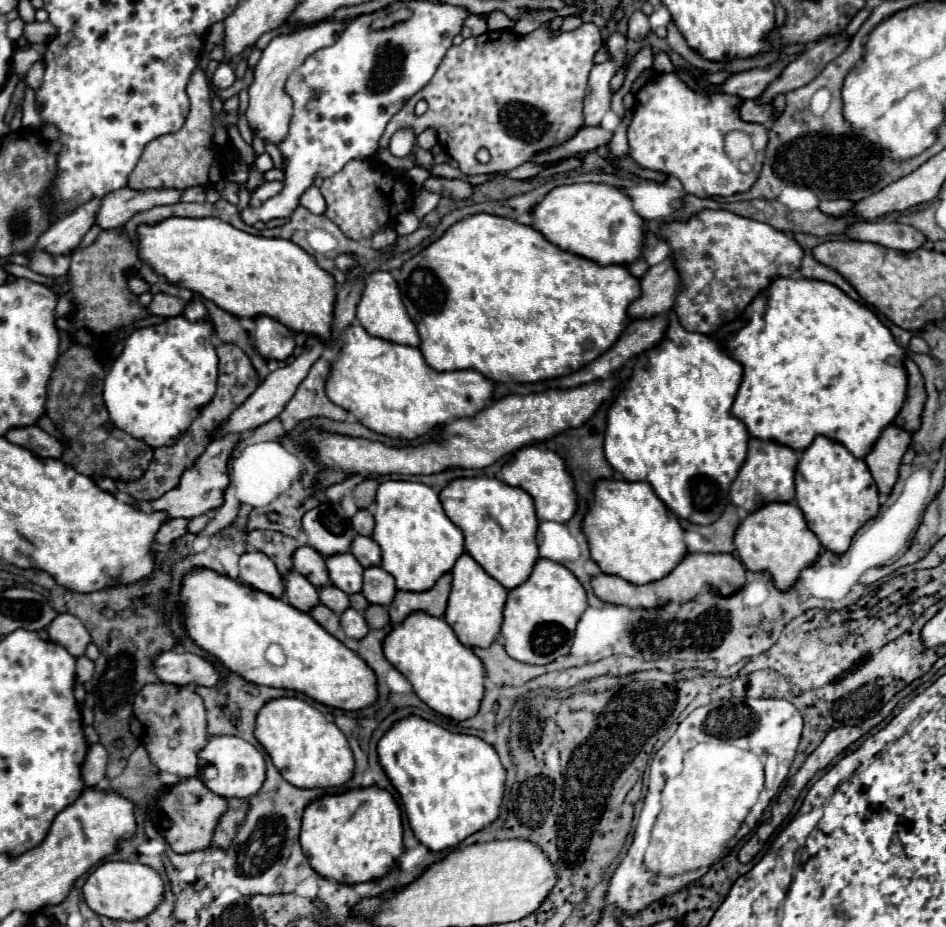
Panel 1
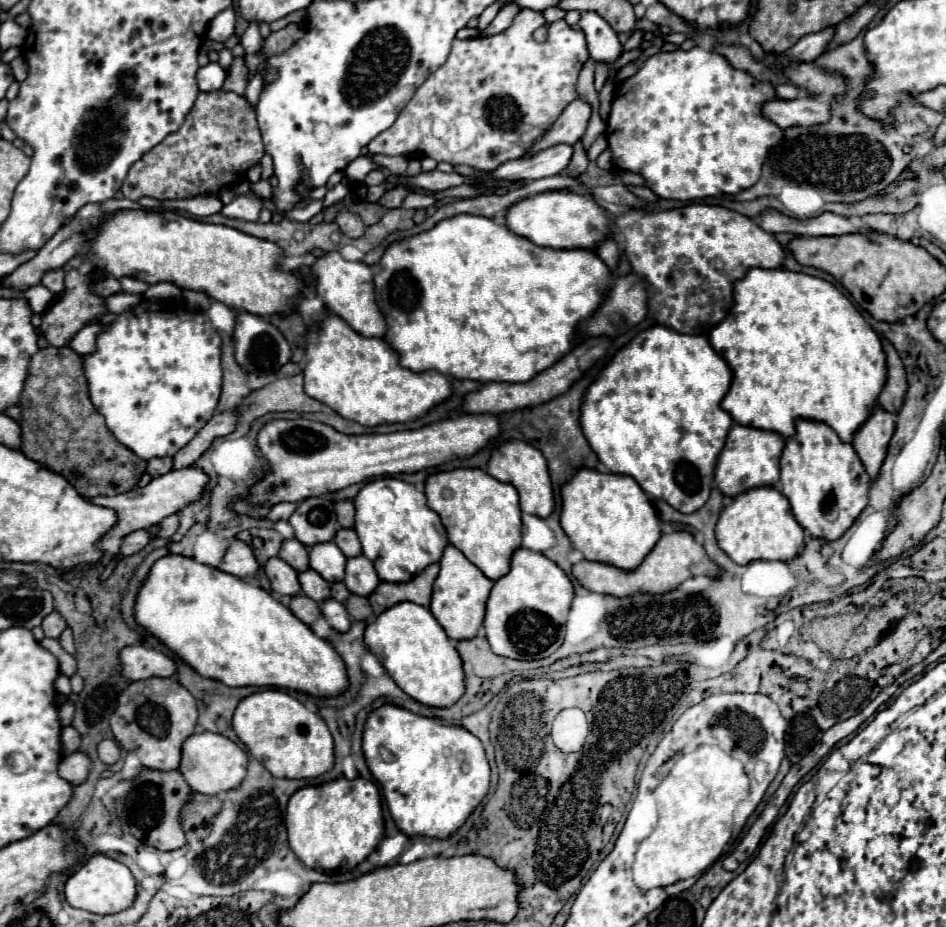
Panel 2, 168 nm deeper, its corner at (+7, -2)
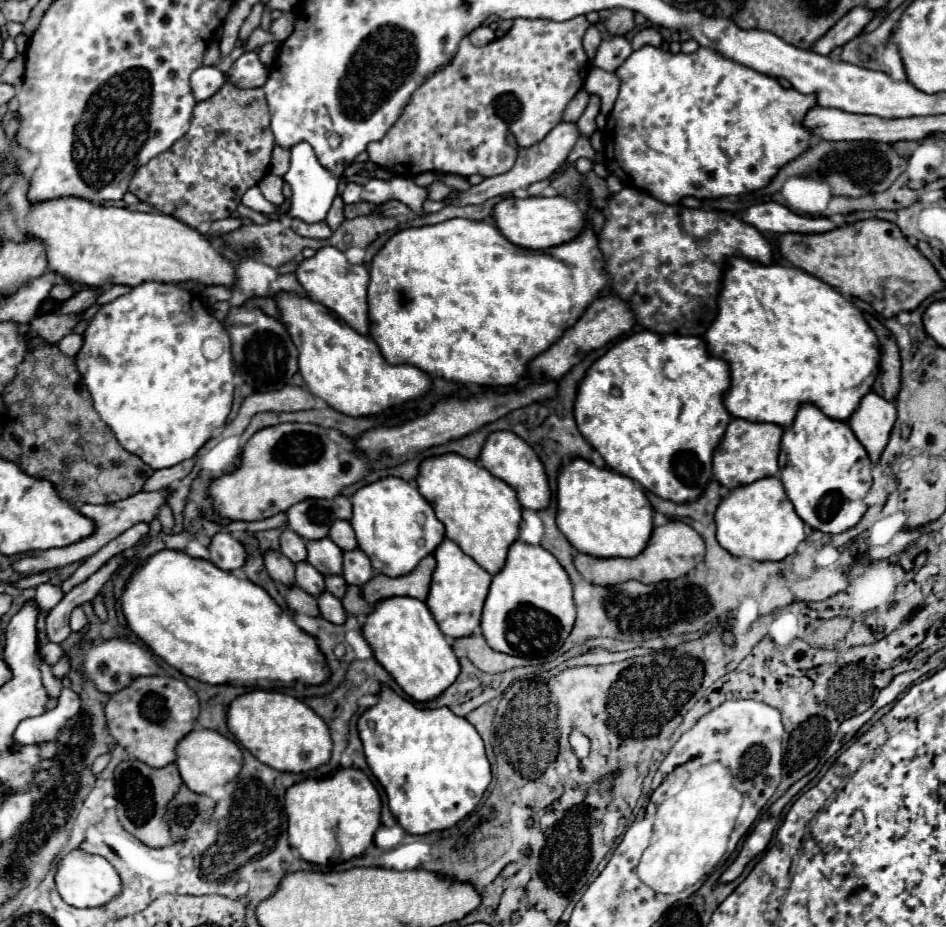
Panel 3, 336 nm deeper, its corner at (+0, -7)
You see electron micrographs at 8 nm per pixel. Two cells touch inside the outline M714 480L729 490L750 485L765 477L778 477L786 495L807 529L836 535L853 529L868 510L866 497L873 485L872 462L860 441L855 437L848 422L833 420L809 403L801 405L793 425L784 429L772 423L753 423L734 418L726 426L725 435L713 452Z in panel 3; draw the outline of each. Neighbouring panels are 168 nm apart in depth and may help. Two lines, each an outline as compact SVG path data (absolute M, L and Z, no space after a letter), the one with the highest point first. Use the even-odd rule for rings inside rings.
M809 403L801 405L795 414L793 425L784 429L778 462L780 472L778 479L783 483L789 501L799 518L805 522L807 529L836 535L853 529L865 516L868 510L866 497L873 485L872 462L848 422L827 417L815 405Z
M734 418L729 422L729 426L726 426L725 435L713 452L714 480L723 487L733 490L765 477L780 476L778 458L783 432L784 427L779 425L753 423L746 419Z

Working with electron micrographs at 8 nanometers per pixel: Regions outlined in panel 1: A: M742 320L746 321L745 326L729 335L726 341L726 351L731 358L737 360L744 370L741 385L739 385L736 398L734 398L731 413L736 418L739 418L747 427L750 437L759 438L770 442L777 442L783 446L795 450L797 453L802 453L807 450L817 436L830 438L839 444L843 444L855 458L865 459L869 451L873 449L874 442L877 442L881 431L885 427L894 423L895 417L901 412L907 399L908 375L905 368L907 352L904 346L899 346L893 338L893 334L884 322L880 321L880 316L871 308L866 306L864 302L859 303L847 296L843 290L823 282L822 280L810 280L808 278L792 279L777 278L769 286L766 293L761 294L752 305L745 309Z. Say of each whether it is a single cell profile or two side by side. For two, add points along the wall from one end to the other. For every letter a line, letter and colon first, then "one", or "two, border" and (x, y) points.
A: one

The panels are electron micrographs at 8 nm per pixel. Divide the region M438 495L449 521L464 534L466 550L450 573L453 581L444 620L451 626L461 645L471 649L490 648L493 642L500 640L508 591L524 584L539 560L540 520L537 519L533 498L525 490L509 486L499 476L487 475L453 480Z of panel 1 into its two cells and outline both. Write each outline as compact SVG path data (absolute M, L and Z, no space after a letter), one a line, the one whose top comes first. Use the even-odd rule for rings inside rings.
M487 475L453 480L438 495L449 521L459 527L464 534L466 553L469 553L489 576L495 578L508 591L524 584L539 560L540 520L537 519L533 498L525 490L509 486L499 476L488 477Z
M464 553L453 566L453 581L444 620L451 626L461 645L468 648L490 648L493 642L500 640L503 624L503 609L507 603L508 590L492 578L473 560L469 553Z

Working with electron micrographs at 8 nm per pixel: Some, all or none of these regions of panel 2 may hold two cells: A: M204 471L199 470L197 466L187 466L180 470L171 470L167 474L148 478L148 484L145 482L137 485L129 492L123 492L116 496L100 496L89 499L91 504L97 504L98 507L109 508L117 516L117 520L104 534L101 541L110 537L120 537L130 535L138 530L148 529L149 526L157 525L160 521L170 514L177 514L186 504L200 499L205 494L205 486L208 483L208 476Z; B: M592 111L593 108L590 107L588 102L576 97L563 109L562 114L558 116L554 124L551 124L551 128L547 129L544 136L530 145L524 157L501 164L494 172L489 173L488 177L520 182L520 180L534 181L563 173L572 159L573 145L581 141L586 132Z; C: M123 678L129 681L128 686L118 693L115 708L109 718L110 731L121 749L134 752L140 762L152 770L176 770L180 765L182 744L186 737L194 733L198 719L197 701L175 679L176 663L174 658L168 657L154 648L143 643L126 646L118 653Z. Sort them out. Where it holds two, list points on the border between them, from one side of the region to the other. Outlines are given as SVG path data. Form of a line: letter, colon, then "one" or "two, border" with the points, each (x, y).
A: one
B: two, border (572, 145), (557, 143), (524, 157)
C: two, border (174, 677), (151, 675), (143, 679), (129, 681)

